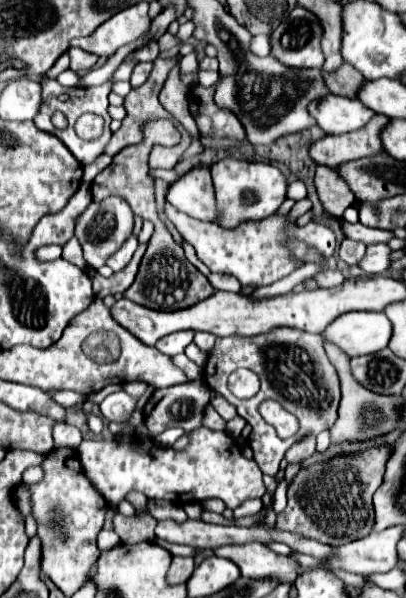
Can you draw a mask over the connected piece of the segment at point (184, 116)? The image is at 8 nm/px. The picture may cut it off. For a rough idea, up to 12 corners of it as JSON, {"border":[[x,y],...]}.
{"border":[[179,65],[161,91],[161,105],[199,139],[199,129],[187,107]]}

